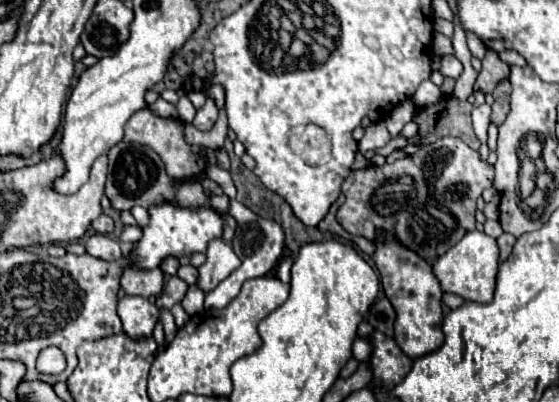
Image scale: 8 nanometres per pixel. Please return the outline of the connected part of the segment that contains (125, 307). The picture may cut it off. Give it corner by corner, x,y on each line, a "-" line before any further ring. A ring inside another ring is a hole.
124,295
118,301
118,317
122,319
124,331
130,337
148,337
148,335
152,335
152,329
156,325
158,315
160,315
158,307
146,297

